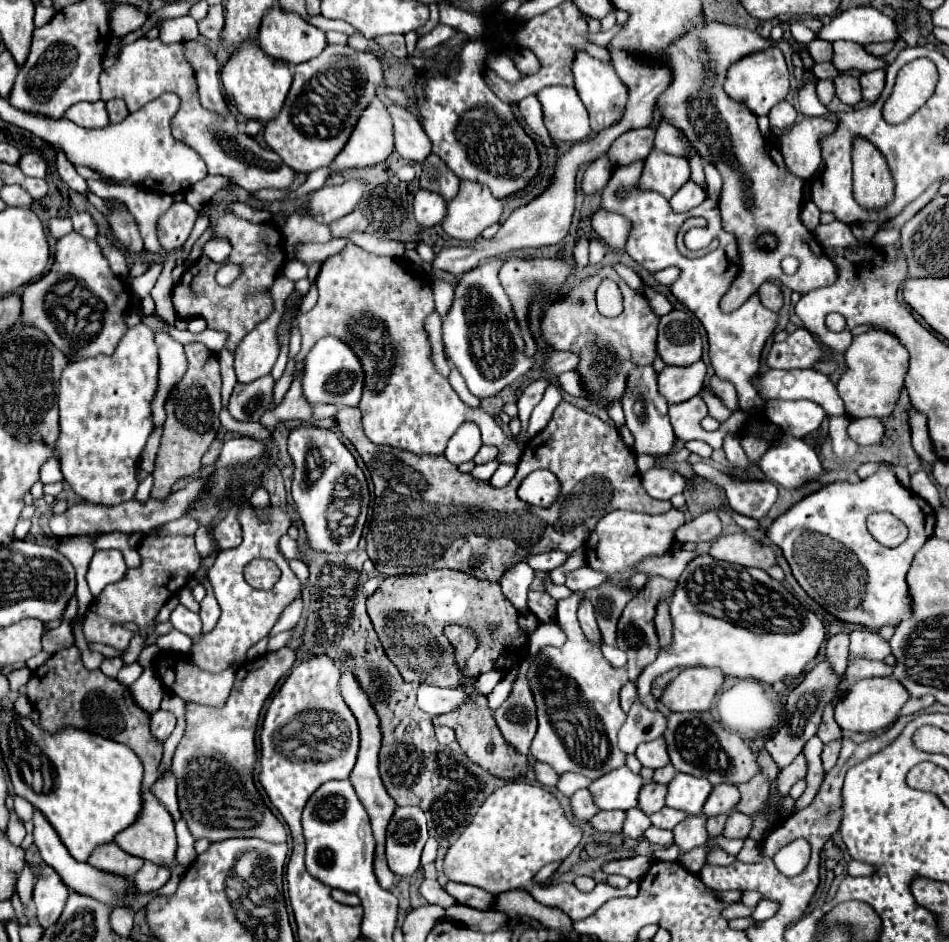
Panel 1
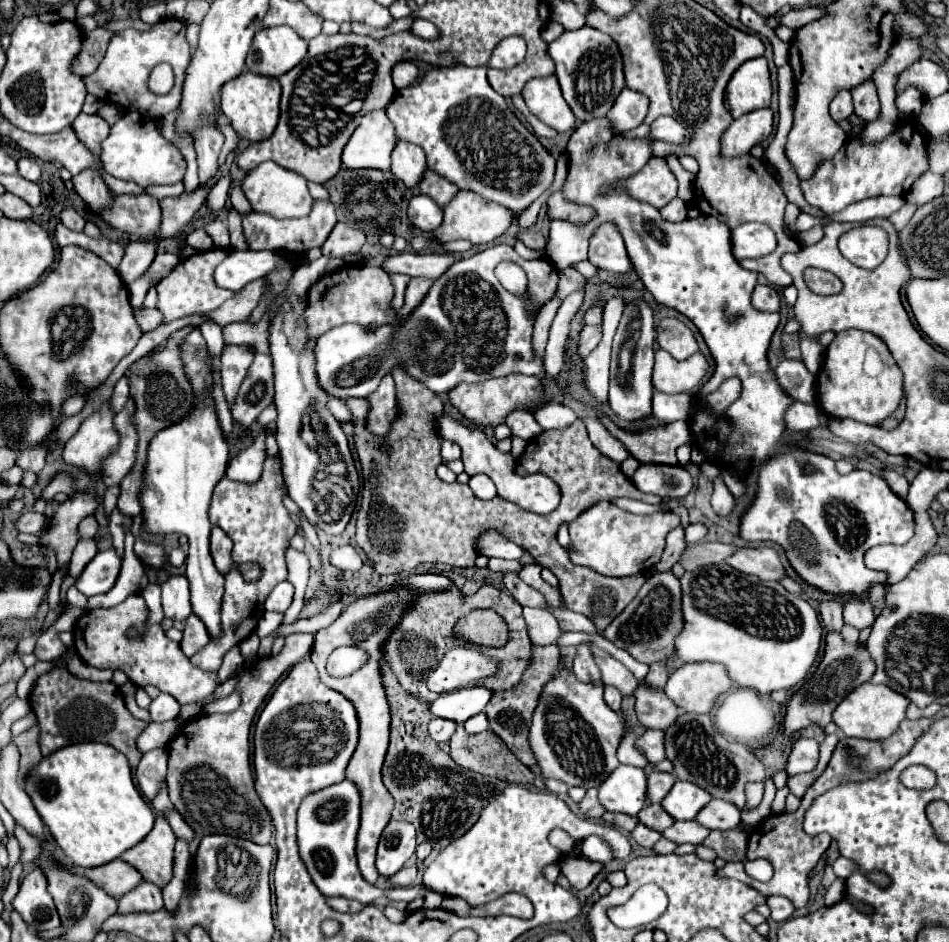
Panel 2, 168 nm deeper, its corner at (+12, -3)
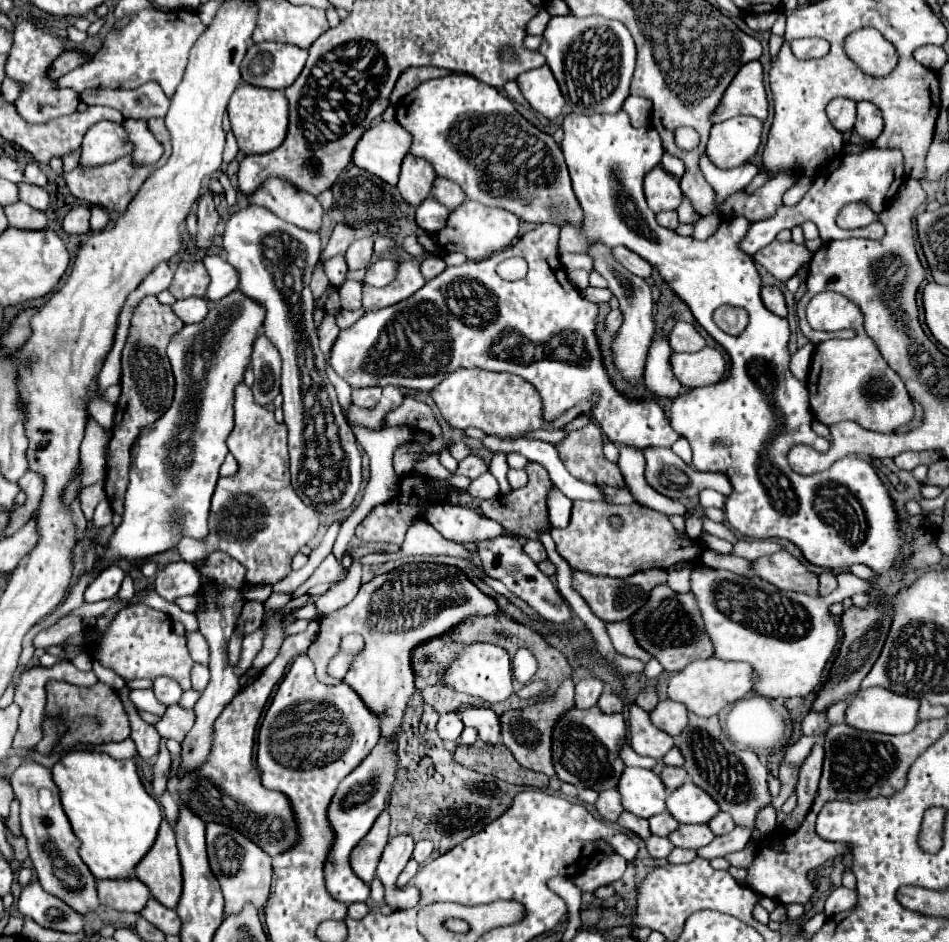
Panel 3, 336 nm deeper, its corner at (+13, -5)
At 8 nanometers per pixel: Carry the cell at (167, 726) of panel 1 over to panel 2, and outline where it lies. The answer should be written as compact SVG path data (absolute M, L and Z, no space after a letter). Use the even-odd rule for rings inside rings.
M159 694L151 706L149 706L149 714L151 714L151 720L153 722L167 722L169 718L175 718L179 714L179 704L173 696L169 694Z

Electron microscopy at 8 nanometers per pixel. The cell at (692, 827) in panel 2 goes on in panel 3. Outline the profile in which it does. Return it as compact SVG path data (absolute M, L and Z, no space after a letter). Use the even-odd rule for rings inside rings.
M682 824L668 838L678 848L694 848L694 850L698 850L698 848L710 844L714 840L714 834L712 834L712 830L706 824L688 824L688 826Z

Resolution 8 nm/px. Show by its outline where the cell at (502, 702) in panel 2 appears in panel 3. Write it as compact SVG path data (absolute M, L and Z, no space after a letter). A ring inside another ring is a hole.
M568 678L552 698L542 700L534 706L526 706L522 710L510 710L502 716L502 742L514 754L514 758L536 772L544 772L548 776L556 776L552 764L552 732L566 710L574 708L574 682Z

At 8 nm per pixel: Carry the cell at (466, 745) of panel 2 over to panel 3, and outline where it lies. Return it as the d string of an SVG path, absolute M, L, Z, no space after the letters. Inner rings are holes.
M478 742L474 746L462 744L454 752L454 758L458 764L462 764L470 770L476 770L482 774L492 774L510 784L546 788L548 780L550 780L542 772L534 772L534 770L520 766L504 744L498 744L498 746L490 746L484 742Z

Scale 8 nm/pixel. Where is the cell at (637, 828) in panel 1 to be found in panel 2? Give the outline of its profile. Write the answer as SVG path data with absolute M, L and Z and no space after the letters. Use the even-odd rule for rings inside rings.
M641 822L635 826L635 830L631 832L631 836L635 838L635 842L637 842L639 846L645 846L645 848L653 848L655 840L659 840L659 838L661 838L661 834L659 834L659 832L645 828Z

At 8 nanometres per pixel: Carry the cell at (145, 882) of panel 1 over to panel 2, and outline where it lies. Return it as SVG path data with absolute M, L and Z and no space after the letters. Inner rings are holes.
M141 880L131 892L119 898L119 912L133 912L133 910L145 910L145 912L151 910L153 912L159 908L163 908L161 890L147 880Z

